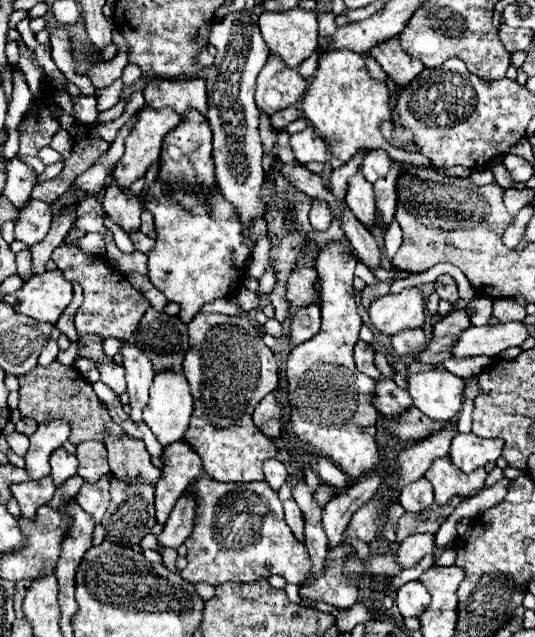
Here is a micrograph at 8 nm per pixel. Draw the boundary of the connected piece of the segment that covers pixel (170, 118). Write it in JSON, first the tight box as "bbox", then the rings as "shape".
{"bbox":[112,106,180,188],"shape":[[[142,106],[136,114],[136,122],[130,128],[130,134],[124,140],[124,156],[120,158],[120,164],[116,164],[112,178],[118,180],[120,184],[124,184],[126,188],[130,188],[130,184],[134,180],[138,180],[140,176],[146,174],[146,170],[150,168],[150,164],[158,162],[160,158],[160,148],[164,142],[164,136],[176,128],[180,124],[180,114],[174,108],[152,108],[152,106]]]}

